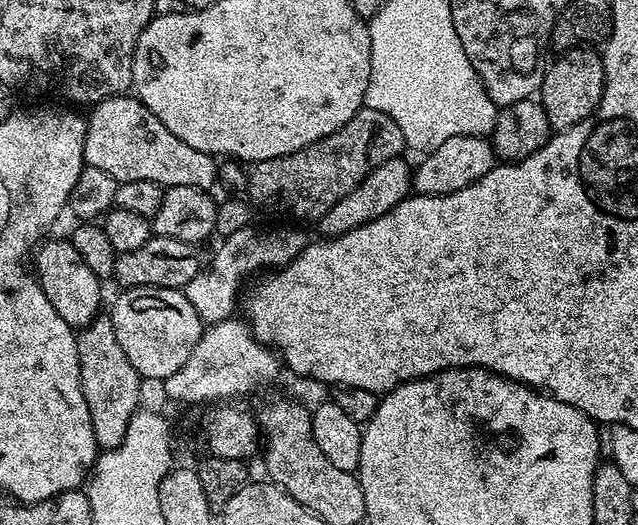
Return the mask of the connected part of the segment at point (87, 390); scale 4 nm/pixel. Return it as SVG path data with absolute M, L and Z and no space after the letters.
M109 316L93 318L77 331L80 384L84 400L92 416L94 435L102 450L114 450L124 440L132 416L140 408L144 379L132 368L124 348L116 341L116 328L112 328Z

